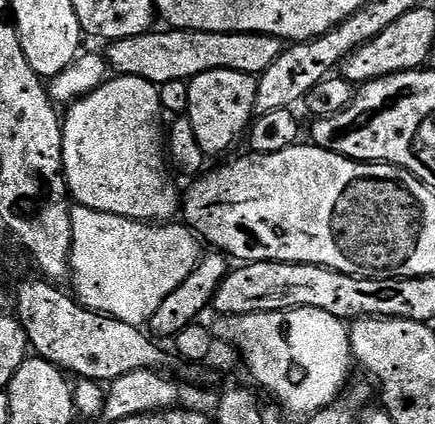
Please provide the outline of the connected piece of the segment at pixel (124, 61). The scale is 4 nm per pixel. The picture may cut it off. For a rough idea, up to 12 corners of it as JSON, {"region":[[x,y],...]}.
{"region":[[164,28],[108,43],[110,71],[180,82],[208,70],[260,76],[266,34]]}

